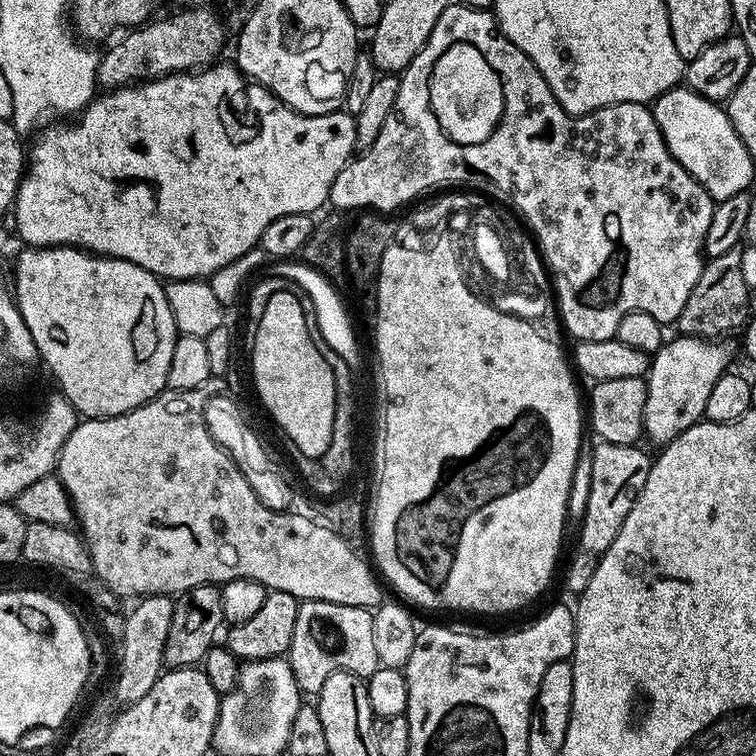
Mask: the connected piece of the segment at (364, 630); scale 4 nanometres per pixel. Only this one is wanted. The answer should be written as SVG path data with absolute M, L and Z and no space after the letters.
M303 601L296 609L294 634L286 659L304 694L319 694L322 686L326 686L326 678L335 672L349 672L361 678L373 676L380 663L374 646L372 612L358 606L342 606L338 602Z

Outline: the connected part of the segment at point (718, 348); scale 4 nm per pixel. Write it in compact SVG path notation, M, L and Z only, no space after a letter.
M681 335L675 339L669 339L655 352L646 373L648 389L643 435L649 436L656 446L668 444L690 426L701 423L714 382L718 382L718 378L722 378L730 368L724 342Z

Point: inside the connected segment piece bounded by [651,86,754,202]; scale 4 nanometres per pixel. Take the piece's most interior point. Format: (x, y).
(698, 132)

